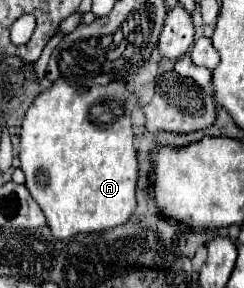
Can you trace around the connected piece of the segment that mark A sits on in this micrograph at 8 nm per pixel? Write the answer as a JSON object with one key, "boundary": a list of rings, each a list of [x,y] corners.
{"boundary":[[[57,79],[27,109],[19,153],[27,177],[25,187],[41,205],[57,239],[105,231],[123,225],[133,215],[139,159],[131,115],[137,105],[127,81],[111,81],[111,85],[93,85],[81,91],[77,85]]]}

